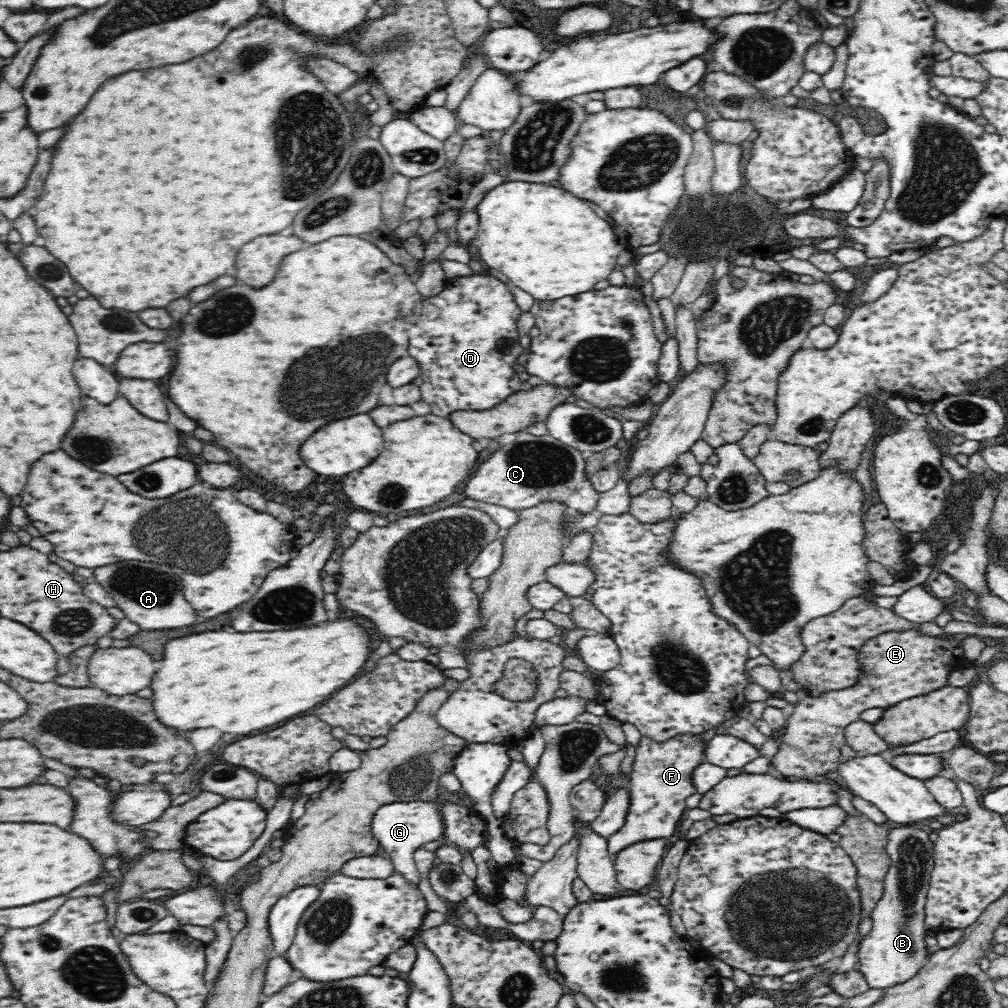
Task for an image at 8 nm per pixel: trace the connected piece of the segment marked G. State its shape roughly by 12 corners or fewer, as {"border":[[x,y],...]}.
{"border":[[448,790],[430,801],[382,805],[371,832],[394,870],[420,882],[414,852],[438,841],[446,803],[471,808]]}

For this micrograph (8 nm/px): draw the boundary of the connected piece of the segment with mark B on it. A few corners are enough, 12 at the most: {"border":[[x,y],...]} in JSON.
{"border":[[890,825],[891,865],[855,967],[870,989],[928,962],[934,844]]}

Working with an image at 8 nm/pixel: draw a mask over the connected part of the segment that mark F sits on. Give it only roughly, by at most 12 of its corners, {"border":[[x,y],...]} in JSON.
{"border":[[683,733],[636,746],[626,846],[676,833],[708,741]]}

